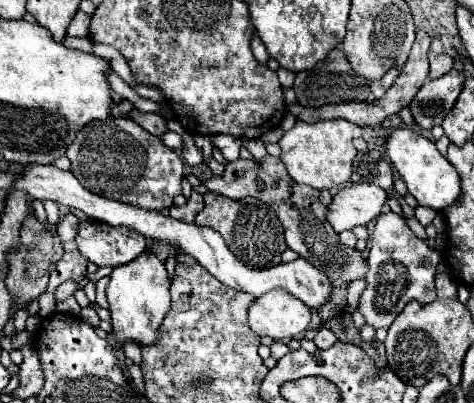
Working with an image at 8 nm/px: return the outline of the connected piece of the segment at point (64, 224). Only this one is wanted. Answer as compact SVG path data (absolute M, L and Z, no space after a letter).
M65 214L61 220L59 220L59 226L57 226L57 236L61 238L61 242L67 242L67 240L73 240L75 232L77 232L77 226L79 226L79 218L75 214Z

